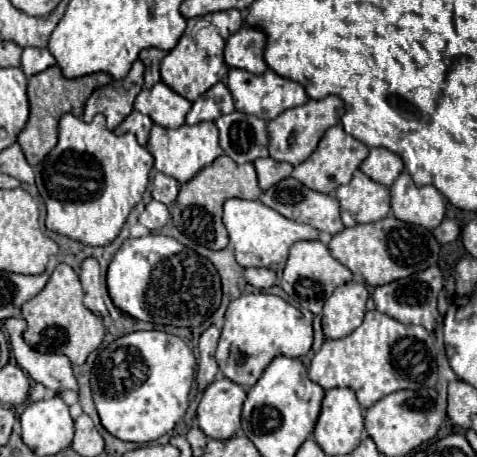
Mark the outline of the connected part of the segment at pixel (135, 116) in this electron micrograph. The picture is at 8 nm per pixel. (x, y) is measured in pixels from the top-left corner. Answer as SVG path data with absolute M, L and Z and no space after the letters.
M132 112L114 132L116 134L126 134L126 132L132 132L138 140L140 146L146 146L148 142L148 136L150 136L150 128L152 128L152 120L140 112Z

